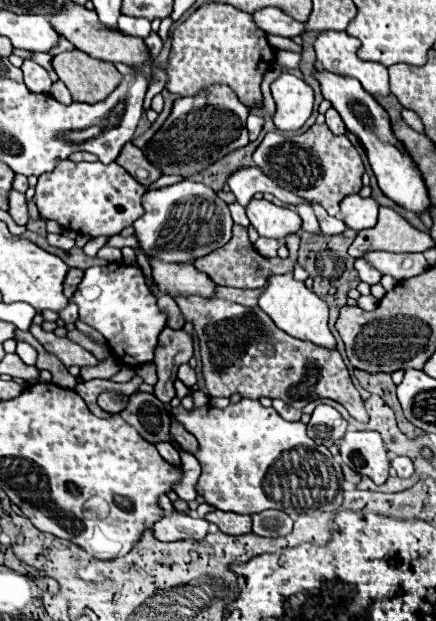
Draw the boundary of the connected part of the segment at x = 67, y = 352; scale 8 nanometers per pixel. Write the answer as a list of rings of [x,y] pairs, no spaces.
[[[34,325],[30,329],[30,333],[40,341],[40,345],[48,353],[52,353],[54,357],[58,357],[66,367],[70,367],[70,365],[84,367],[84,365],[96,365],[96,363],[100,363],[90,351],[86,351],[80,345],[72,343],[68,337],[56,337],[54,333],[46,333],[40,325]]]

